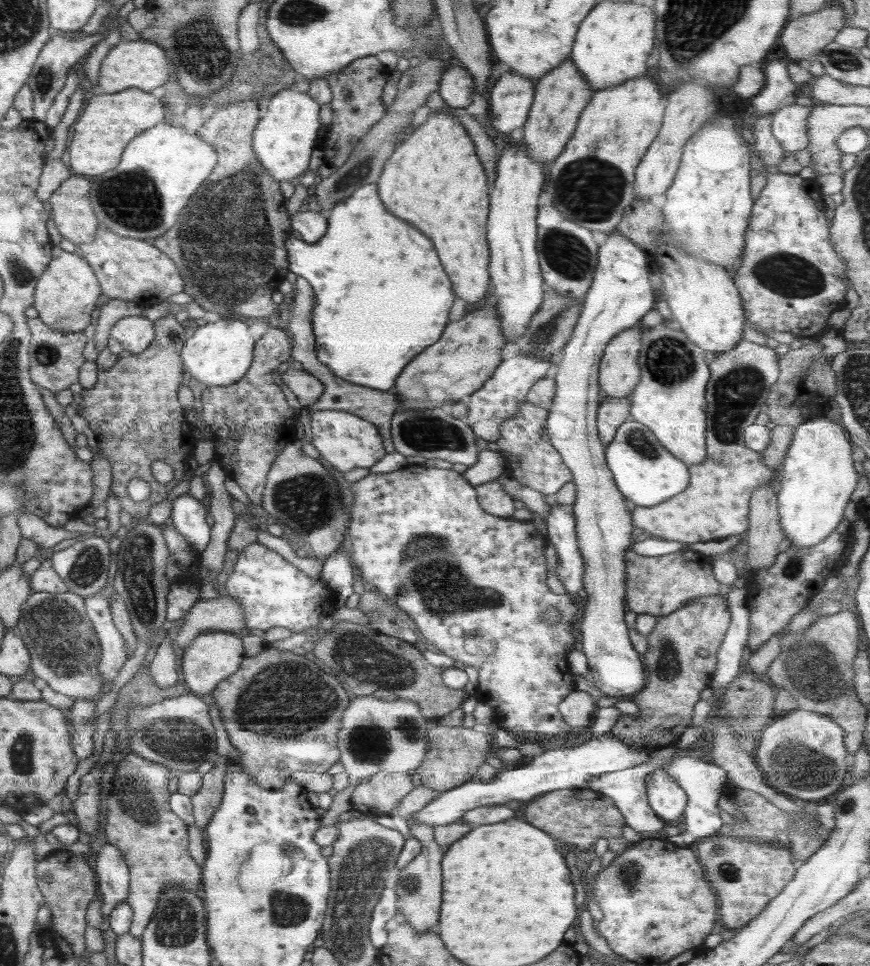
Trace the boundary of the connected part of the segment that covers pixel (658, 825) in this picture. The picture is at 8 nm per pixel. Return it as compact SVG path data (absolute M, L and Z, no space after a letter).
M670 745L658 752L653 752L652 756L650 756L650 761L644 762L640 766L632 766L632 768L626 768L626 770L616 770L614 772L600 774L600 776L596 776L596 778L592 778L588 782L588 788L611 798L629 828L638 832L648 833L647 838L664 838L664 835L661 835L660 831L665 822L658 818L652 808L650 808L646 794L646 777L650 772L661 768L664 764L668 764L670 758L676 756L676 751L677 749L673 745Z

